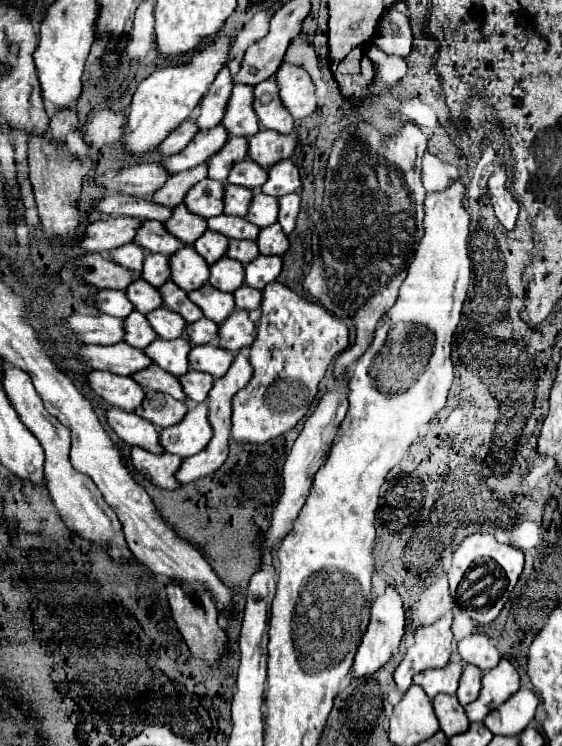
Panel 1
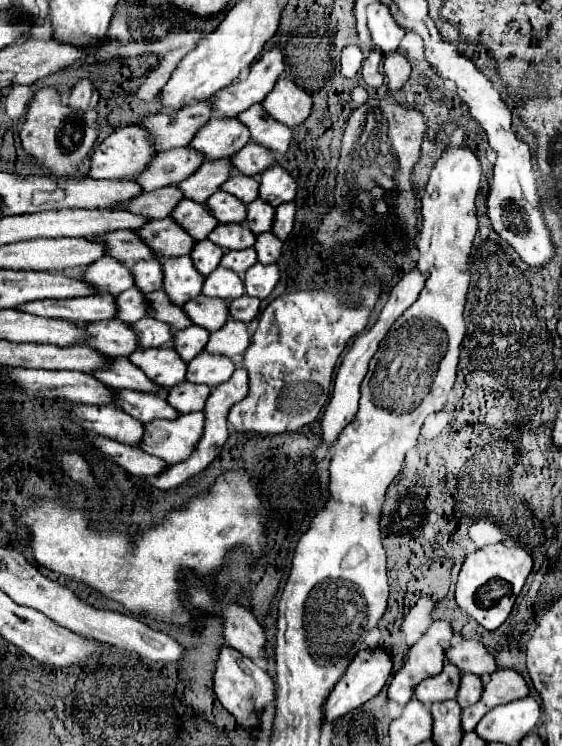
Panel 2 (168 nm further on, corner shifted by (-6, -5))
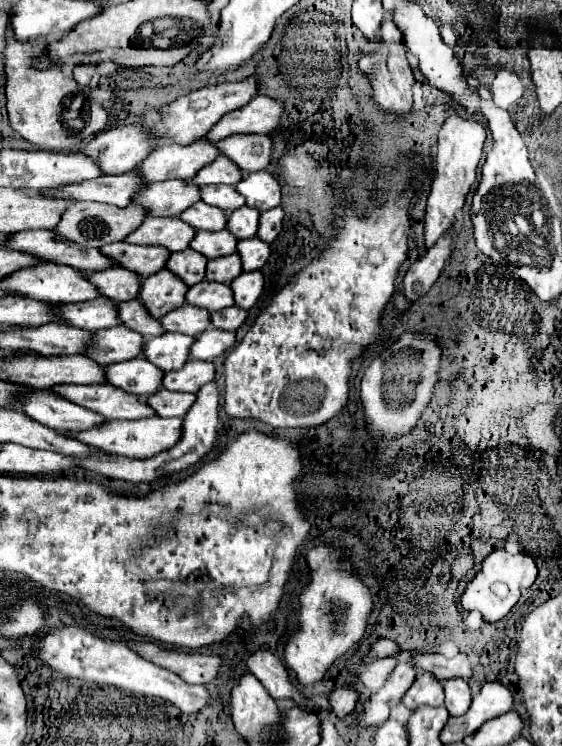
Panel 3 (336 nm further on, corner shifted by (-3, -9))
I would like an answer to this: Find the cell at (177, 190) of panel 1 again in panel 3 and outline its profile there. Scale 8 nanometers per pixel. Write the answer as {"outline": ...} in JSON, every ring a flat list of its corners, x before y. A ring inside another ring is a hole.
{"outline":[[76,202,74,206,70,206,58,226,54,228,62,238,74,240,82,246,106,246,110,242,116,240,124,240,132,230,136,230,136,226,140,226,140,222,144,222,148,214,144,214,144,210,140,210,140,206,126,206,126,208,118,208,118,206,104,206,102,202]]}

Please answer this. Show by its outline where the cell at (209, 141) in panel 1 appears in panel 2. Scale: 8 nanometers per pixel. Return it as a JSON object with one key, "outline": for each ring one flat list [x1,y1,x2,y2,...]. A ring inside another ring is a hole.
{"outline":[[175,148,155,154,143,172,139,172,139,176,133,180,141,186,143,192,151,192,181,182,187,178,187,174,191,174,191,170,195,170,195,166,201,166,199,154,187,148]]}

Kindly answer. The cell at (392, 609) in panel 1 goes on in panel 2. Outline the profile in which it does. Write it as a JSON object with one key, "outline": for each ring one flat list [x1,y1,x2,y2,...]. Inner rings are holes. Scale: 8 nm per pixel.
{"outline":[[377,650,375,654,361,654,361,656,355,656,351,660,351,664,347,666,345,674,341,676,341,680,331,688,327,700,325,700,325,714,323,714,323,724,325,722,335,722,337,718,349,714,351,710,363,706,367,700,371,700,373,696,379,694,379,690,385,686,389,674,391,674,391,656,385,652,385,650]]}

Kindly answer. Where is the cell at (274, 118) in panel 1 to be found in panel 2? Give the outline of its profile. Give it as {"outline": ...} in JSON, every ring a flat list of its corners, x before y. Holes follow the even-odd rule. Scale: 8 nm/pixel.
{"outline":[[259,104,239,114,239,122,243,122,249,128,251,140,257,142,259,146,275,154,287,152,291,142,291,128,283,126,281,122,271,122,271,118,263,118,263,114,259,114]]}

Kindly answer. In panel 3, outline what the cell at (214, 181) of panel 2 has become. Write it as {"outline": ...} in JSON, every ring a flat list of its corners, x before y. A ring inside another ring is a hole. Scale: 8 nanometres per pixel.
{"outline":[[172,178,144,188,134,202,148,208,150,216,180,216,188,206,200,200,200,186,188,186,188,180]]}

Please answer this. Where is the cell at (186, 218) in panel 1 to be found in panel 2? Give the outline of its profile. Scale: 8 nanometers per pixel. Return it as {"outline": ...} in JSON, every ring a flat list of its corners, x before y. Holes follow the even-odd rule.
{"outline":[[171,218,163,220,149,220,141,228,135,230,135,234,159,256,159,258,177,258,191,252,191,238,171,222]]}

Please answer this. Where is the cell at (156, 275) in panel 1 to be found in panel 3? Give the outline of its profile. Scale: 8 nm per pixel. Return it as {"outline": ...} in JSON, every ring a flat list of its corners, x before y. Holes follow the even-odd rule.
{"outline":[[122,266,92,272,90,280,98,286,102,296,108,296,116,302,134,300,140,296,142,278,136,278,136,274,132,274,132,270,124,270]]}

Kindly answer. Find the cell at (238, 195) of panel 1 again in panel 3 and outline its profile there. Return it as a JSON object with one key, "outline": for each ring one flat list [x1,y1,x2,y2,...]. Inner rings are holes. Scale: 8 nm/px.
{"outline":[[196,202,184,214,180,214,180,218,198,230,224,230,228,224,226,210,208,206,206,202]]}

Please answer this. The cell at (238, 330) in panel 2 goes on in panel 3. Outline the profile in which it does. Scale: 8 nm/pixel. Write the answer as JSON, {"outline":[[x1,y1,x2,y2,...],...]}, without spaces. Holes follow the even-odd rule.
{"outline":[[208,328,204,330,196,342,190,348,190,356,196,360,214,360,218,356,222,356,224,352,228,352,236,342,236,334,234,332,226,332,226,330,216,330,216,328]]}

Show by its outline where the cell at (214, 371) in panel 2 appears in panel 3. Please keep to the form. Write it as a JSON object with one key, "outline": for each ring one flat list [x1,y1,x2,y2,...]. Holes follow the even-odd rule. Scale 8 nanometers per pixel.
{"outline":[[188,360,180,370,164,374,164,388,196,394,204,384,214,380,214,364,210,360]]}

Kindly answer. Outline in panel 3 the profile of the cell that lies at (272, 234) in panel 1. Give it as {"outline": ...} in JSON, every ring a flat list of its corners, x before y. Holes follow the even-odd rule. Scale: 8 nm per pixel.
{"outline":[[254,236,248,240,240,240,238,254,244,262,244,270,258,270,266,264,270,256,270,246,266,242,260,242,260,238]]}

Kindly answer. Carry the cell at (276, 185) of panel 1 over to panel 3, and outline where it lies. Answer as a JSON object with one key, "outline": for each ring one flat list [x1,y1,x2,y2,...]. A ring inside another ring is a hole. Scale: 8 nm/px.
{"outline":[[266,170,244,176,236,184,236,190,246,198,246,204,250,208,258,208,260,212,280,206,280,202,282,202,282,188,280,188,278,180]]}

